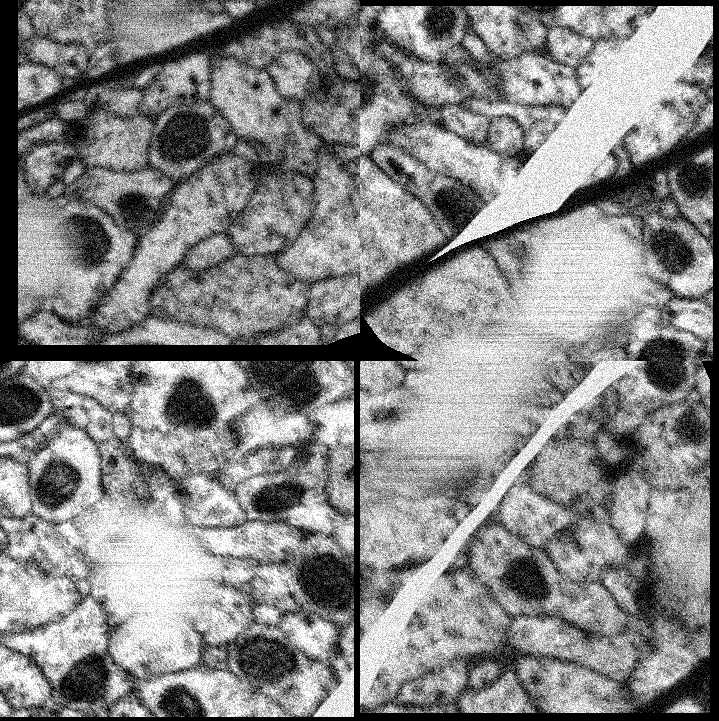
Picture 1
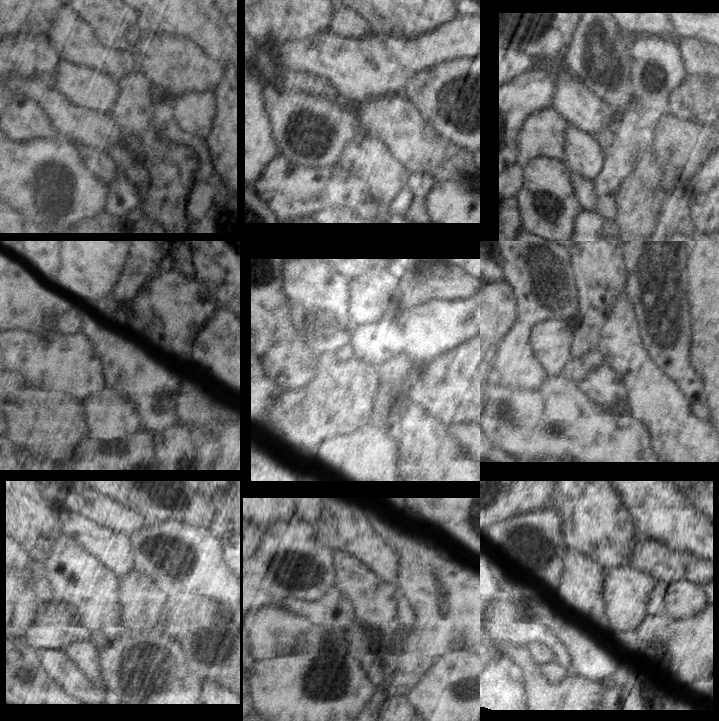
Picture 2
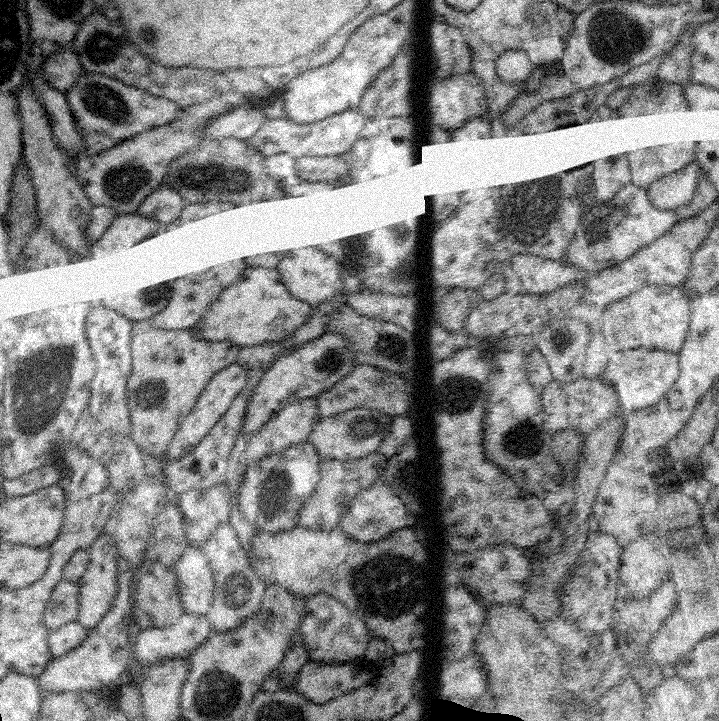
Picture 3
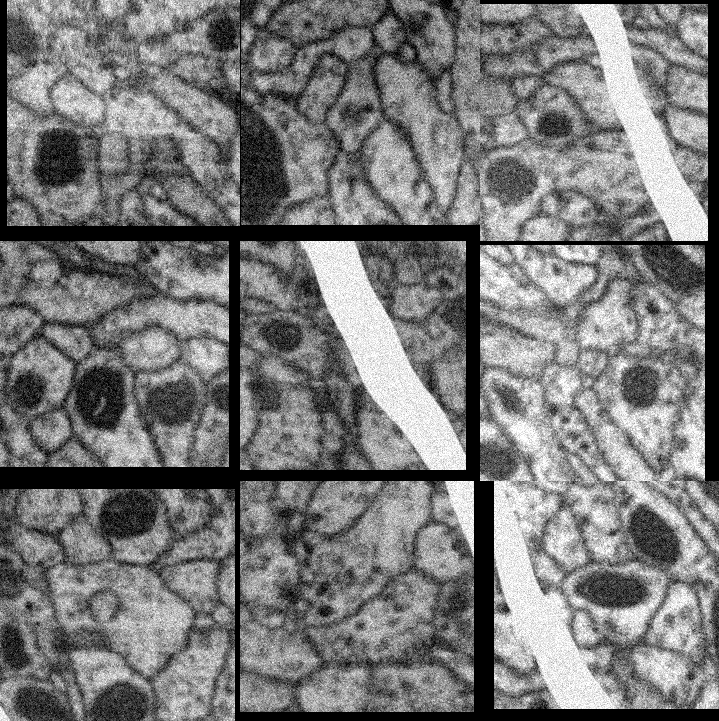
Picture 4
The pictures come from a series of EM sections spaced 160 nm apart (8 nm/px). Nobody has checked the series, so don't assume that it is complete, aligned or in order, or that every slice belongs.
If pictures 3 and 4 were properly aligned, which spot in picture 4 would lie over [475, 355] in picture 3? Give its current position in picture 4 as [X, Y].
[301, 259]

